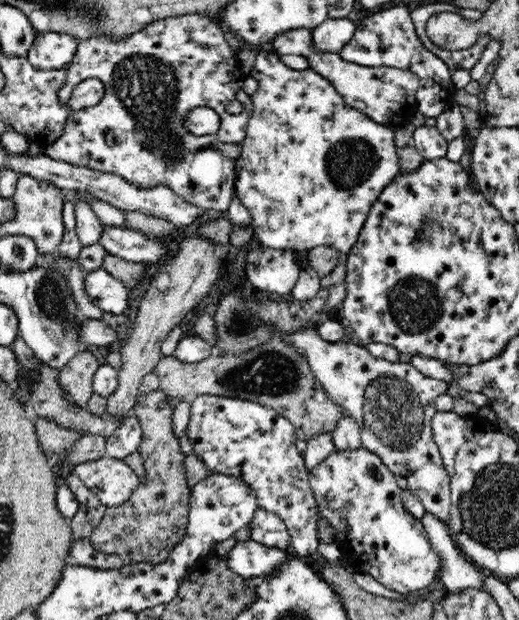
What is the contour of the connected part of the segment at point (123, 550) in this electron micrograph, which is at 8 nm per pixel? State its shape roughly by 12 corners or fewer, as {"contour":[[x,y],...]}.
{"contour":[[140,393],[145,479],[90,538],[125,564],[163,563],[192,488],[174,402]]}

